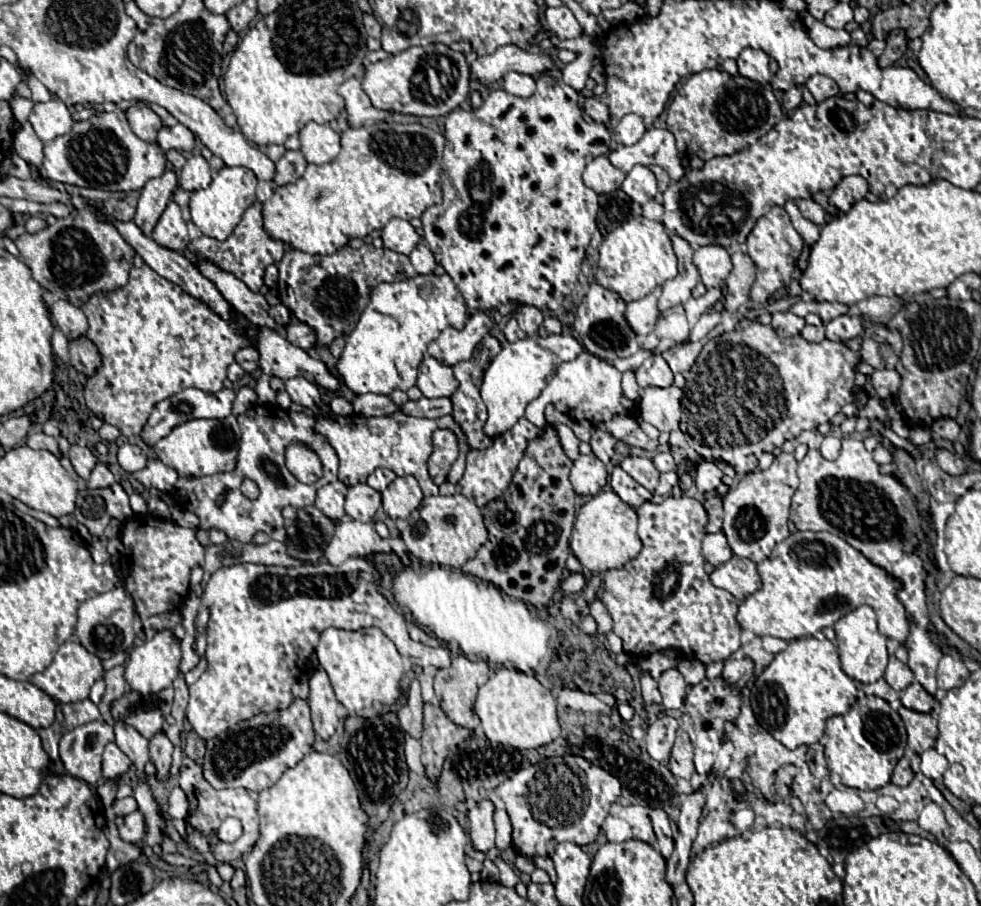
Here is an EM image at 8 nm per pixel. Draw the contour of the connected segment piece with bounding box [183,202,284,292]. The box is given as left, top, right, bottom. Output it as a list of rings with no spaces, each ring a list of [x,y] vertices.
[[[254,202],[242,216],[242,222],[234,228],[234,232],[224,240],[214,240],[210,236],[200,236],[198,240],[192,240],[184,251],[184,256],[194,265],[200,260],[208,260],[216,264],[220,270],[234,274],[238,280],[242,280],[252,292],[258,292],[264,284],[264,270],[270,264],[278,264],[278,260],[284,256],[284,244],[278,240],[272,240],[266,230],[262,228],[262,204]]]

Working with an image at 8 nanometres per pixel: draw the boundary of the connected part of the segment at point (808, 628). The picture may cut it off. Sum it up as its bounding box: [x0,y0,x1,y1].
[736,532,908,644]

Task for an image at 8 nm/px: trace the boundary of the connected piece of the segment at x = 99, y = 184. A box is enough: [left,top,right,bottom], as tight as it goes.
[42,112,166,192]

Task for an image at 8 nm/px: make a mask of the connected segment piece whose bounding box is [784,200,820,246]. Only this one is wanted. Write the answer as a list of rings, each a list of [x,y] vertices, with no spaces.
[[[790,200],[790,202],[786,202],[786,212],[788,212],[788,216],[790,216],[790,220],[792,220],[792,224],[794,224],[794,228],[796,228],[796,232],[804,238],[804,242],[808,244],[808,246],[812,246],[818,238],[820,238],[820,226],[816,226],[816,224],[812,224],[810,220],[806,220],[802,214],[800,214],[800,210],[798,210],[798,206]]]

